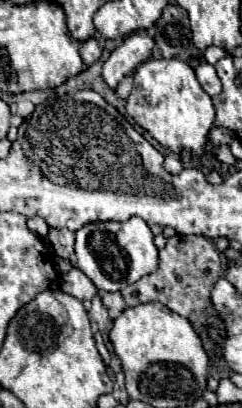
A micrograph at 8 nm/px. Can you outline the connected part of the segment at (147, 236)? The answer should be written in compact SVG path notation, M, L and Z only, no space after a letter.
M131 217L129 221L99 221L89 223L77 231L75 241L77 267L93 281L99 291L121 291L127 285L139 281L157 269L159 251L153 243L153 233L141 217Z

